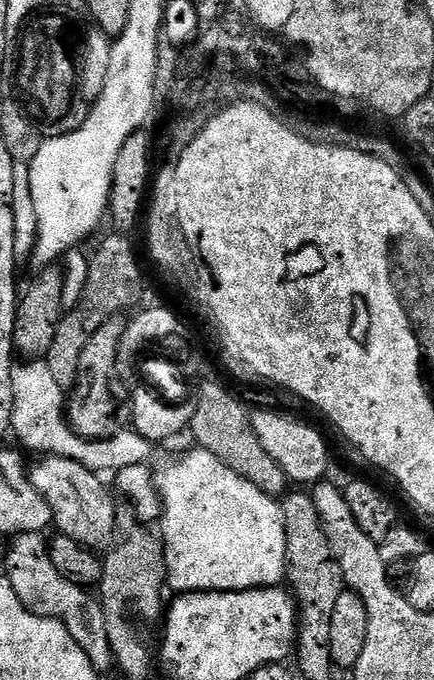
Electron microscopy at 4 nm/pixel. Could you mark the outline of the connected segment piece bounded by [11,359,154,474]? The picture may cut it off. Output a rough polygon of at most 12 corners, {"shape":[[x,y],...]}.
{"shape":[[43,359],[12,369],[11,431],[97,474],[151,461],[141,438],[87,440]]}

